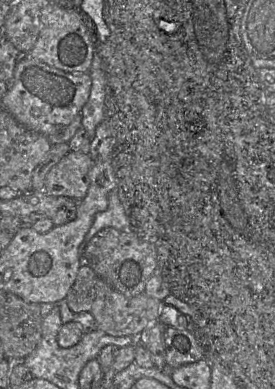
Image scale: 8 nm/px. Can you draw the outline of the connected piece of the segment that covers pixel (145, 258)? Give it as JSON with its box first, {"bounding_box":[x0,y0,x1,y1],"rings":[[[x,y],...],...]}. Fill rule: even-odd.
{"bounding_box":[85,228,157,297],"rings":[[[104,228],[98,231],[85,248],[85,264],[115,291],[125,297],[144,293],[148,279],[157,270],[157,251],[153,244],[135,232]]]}

